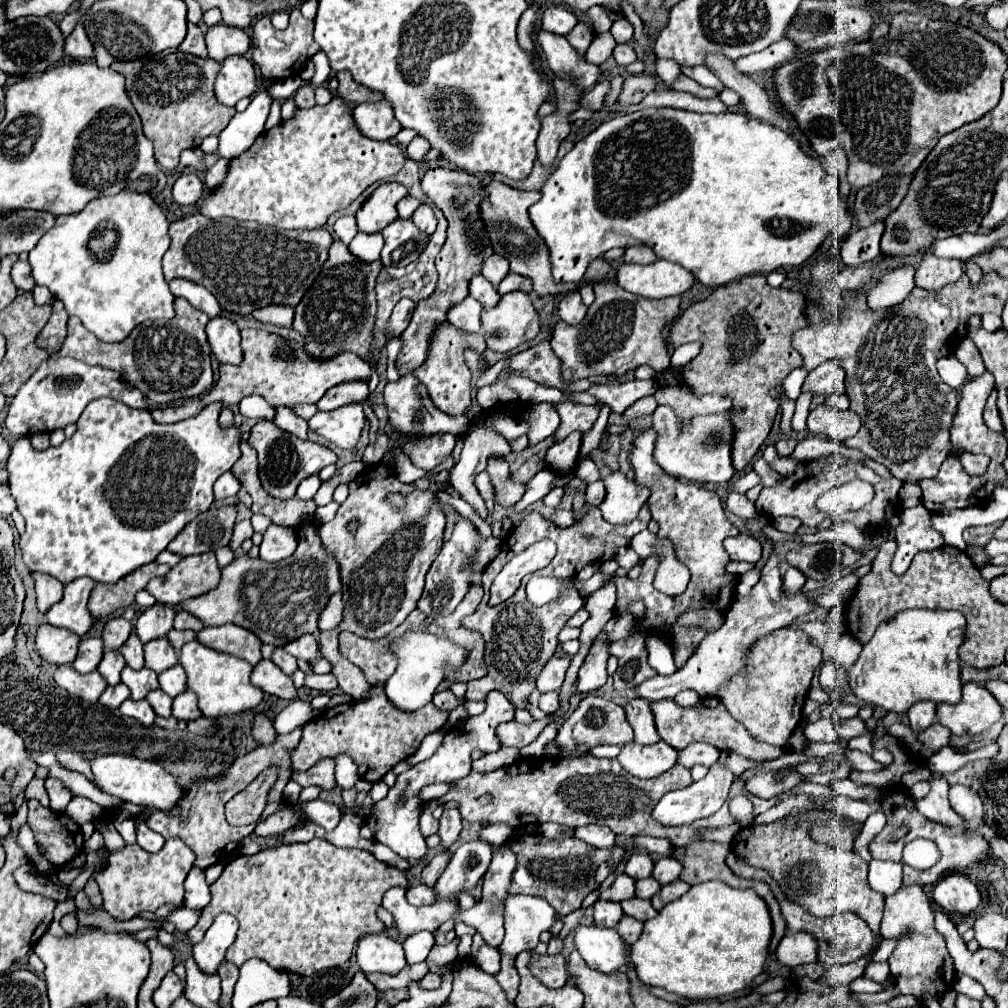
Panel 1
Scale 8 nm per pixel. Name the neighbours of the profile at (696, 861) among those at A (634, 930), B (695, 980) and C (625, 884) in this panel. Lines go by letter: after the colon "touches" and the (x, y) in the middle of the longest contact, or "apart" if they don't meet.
A: apart
B: touches (713, 879)
C: apart

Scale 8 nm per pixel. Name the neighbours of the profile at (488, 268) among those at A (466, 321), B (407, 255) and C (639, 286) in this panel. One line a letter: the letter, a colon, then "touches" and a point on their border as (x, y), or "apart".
A: apart
B: apart
C: apart

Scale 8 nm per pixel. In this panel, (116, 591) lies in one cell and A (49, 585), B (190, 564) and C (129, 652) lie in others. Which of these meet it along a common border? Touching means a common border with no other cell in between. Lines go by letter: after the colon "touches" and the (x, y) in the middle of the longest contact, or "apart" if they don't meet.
A: apart
B: touches (156, 577)
C: apart

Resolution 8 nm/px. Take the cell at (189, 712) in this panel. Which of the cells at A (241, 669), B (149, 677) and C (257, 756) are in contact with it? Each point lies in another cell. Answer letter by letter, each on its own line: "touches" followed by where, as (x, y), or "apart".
A: touches (197, 700)
B: apart
C: apart

